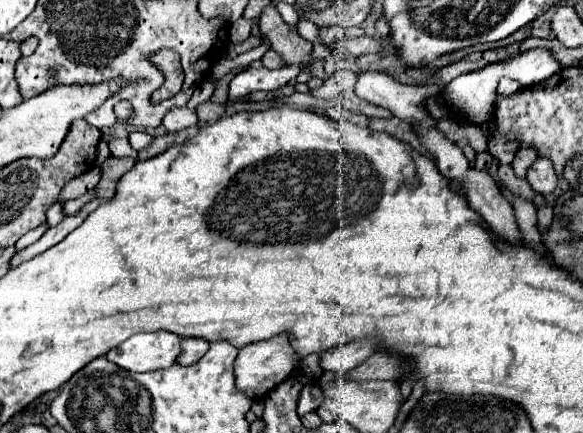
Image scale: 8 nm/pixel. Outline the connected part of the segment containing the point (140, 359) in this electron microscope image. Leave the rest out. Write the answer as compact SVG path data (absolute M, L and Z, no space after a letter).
M172 331L138 333L126 339L122 345L110 349L106 357L128 371L142 373L174 365L178 351L182 351L180 345L182 335L174 335Z

